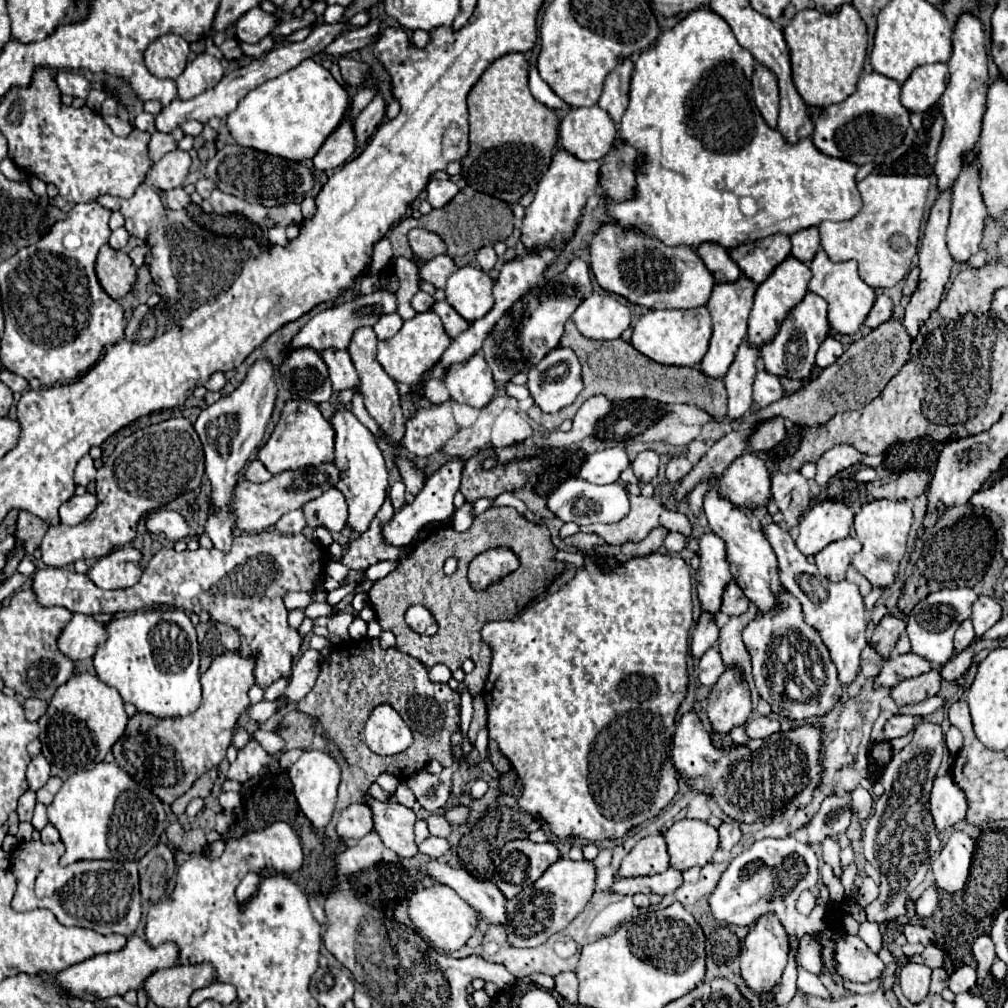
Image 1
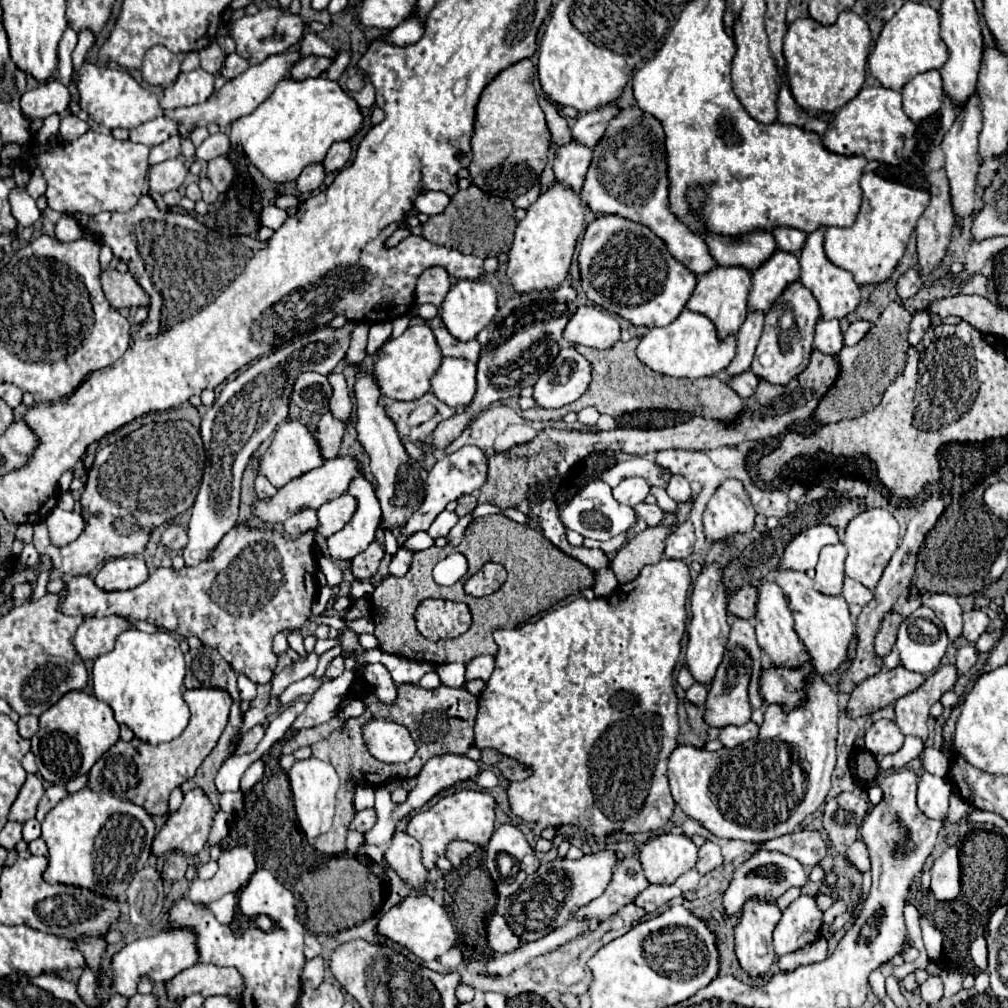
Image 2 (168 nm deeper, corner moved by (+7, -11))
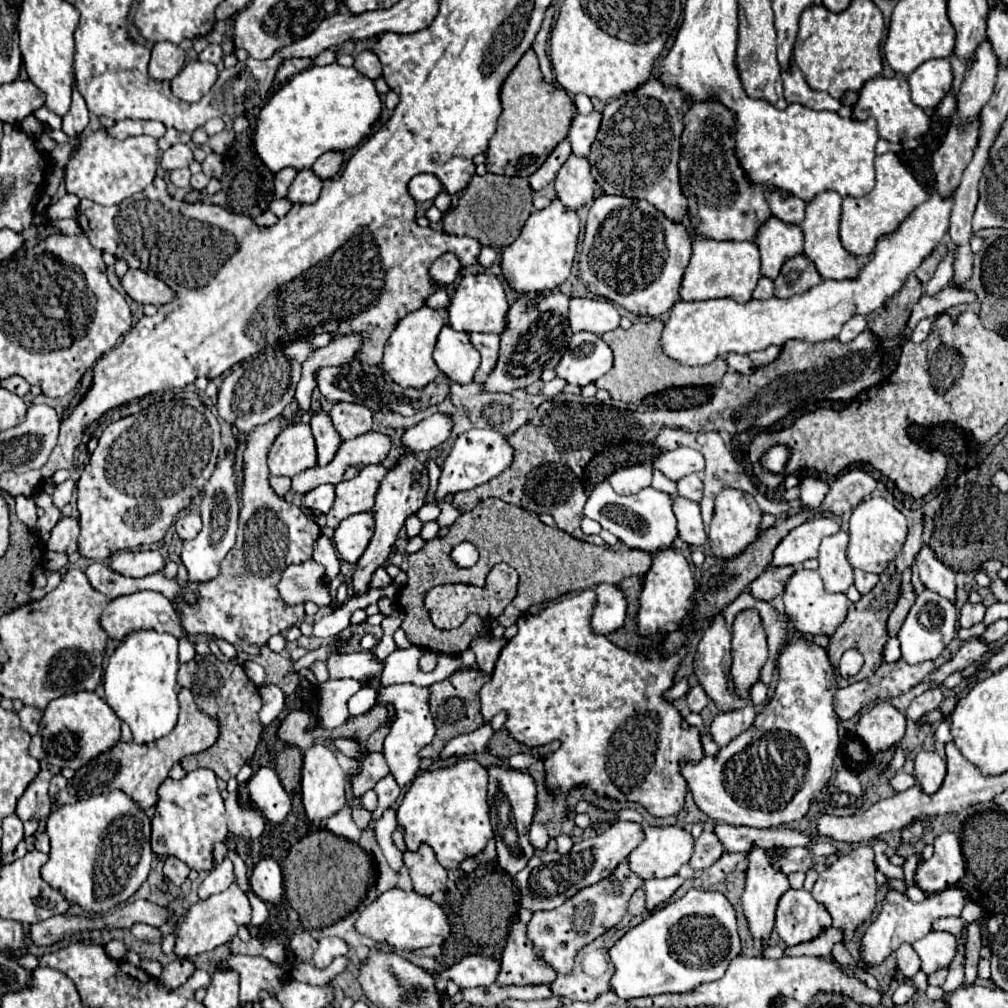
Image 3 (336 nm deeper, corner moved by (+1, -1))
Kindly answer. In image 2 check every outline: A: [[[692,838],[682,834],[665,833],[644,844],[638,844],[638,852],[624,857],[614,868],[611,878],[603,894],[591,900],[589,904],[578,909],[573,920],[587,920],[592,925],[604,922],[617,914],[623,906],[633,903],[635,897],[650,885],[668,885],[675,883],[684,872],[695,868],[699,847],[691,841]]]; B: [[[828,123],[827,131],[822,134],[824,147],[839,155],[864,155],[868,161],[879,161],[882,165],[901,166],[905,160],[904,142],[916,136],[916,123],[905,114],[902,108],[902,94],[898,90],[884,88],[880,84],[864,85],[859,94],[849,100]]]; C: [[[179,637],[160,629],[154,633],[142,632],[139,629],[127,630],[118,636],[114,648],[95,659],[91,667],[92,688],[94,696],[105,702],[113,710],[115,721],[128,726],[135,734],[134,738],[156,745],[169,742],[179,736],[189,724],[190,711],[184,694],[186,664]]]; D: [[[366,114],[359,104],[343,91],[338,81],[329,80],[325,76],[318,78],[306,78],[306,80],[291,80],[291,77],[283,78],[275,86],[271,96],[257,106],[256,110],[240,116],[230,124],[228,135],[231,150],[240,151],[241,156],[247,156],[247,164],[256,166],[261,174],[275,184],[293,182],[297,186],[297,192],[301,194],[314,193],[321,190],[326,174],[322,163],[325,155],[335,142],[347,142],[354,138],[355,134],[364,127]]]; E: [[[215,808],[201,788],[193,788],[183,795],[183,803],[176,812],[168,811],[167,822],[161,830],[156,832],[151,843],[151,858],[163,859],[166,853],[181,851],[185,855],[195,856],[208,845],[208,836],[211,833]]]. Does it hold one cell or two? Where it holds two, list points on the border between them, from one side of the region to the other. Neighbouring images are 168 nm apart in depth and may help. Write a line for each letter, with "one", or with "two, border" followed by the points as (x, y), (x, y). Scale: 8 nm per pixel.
A: two, border (637, 852), (644, 877), (650, 884)
B: one
C: one
D: two, border (321, 163), (310, 163), (296, 177), (296, 181)
E: one

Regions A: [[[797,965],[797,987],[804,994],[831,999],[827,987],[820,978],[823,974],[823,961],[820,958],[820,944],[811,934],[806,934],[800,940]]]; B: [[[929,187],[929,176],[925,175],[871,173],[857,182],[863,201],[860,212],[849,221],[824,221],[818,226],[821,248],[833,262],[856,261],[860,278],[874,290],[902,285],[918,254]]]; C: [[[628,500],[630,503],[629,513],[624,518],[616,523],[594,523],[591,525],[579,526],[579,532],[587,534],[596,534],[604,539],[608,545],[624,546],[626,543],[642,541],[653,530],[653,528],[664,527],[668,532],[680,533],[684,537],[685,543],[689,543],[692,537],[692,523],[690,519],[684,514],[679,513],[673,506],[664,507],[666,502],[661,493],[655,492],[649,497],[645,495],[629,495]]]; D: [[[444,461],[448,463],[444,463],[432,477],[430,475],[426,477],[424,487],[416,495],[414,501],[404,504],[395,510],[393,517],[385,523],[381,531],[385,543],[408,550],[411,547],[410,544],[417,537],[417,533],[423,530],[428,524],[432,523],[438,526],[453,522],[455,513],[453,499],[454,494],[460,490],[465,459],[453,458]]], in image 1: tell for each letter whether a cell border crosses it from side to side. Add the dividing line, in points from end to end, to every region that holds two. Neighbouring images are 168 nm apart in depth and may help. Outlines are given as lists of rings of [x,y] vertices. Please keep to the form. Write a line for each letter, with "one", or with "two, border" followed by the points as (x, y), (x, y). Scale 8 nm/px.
A: two, border (796, 958), (803, 968), (819, 976)
B: one
C: one
D: one

